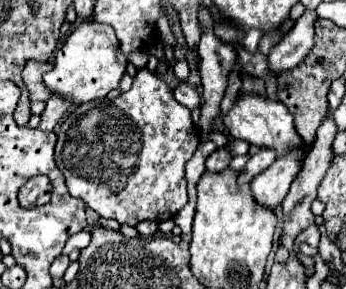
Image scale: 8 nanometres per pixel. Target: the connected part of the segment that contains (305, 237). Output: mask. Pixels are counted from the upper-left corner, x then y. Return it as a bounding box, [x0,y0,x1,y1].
[297,224,319,248]

